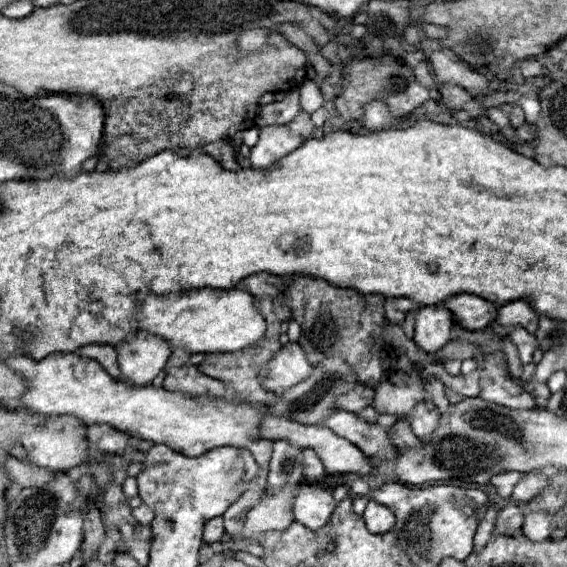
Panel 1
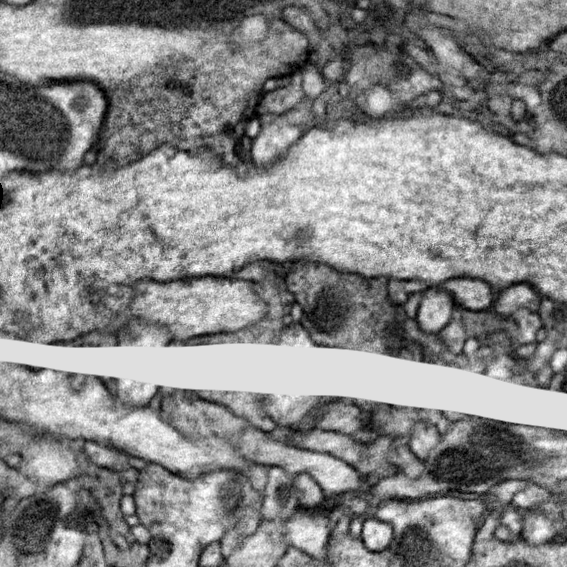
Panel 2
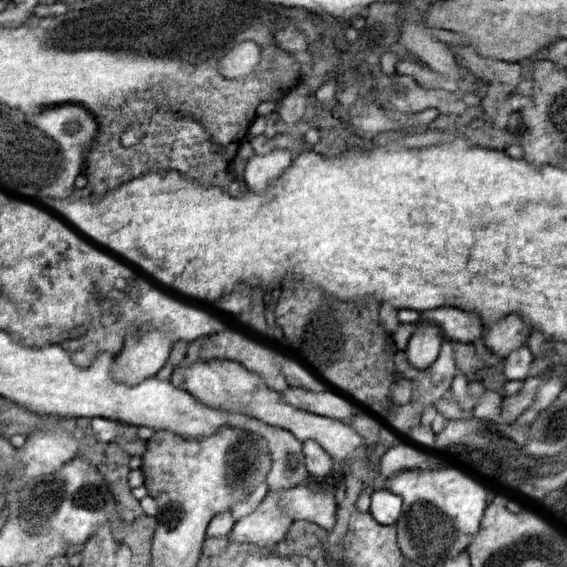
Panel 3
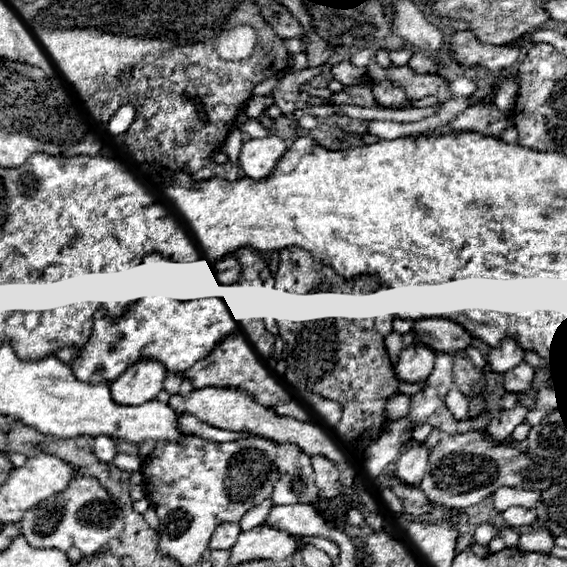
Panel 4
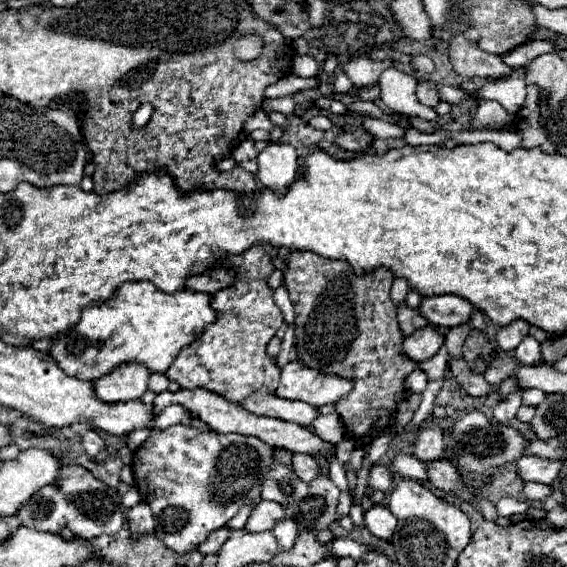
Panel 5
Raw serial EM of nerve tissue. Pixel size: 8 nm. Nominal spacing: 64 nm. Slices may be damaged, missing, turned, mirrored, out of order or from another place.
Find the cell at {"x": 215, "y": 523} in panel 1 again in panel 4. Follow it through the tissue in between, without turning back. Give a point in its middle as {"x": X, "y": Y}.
{"x": 224, "y": 538}

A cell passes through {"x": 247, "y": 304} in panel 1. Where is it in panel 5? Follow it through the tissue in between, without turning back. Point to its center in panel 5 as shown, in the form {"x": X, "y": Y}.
{"x": 140, "y": 324}

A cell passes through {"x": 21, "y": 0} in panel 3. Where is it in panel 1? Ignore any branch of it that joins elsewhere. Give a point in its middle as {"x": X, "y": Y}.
{"x": 19, "y": 10}

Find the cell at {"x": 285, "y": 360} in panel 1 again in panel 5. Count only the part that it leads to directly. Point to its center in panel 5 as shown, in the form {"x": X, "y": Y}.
{"x": 297, "y": 381}

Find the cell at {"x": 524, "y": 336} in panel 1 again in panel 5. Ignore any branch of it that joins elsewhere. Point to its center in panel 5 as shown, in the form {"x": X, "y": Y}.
{"x": 529, "y": 353}

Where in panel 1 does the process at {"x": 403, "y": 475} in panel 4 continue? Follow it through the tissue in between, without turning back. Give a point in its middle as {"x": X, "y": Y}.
{"x": 423, "y": 416}

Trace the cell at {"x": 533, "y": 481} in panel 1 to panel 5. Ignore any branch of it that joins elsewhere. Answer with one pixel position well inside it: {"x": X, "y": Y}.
{"x": 533, "y": 491}

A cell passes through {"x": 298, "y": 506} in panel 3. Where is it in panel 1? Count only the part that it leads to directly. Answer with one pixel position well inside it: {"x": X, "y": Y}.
{"x": 313, "y": 505}

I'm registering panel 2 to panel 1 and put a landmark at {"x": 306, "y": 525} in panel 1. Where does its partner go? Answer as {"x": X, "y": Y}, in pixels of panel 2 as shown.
{"x": 303, "y": 549}

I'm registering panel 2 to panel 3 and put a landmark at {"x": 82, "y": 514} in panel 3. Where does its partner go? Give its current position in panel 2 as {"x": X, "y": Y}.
{"x": 75, "y": 535}

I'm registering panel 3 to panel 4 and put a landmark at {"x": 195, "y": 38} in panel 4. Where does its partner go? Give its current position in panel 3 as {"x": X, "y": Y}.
{"x": 198, "y": 59}

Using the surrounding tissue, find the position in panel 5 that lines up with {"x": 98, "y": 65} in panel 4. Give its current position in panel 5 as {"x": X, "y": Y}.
{"x": 111, "y": 72}

